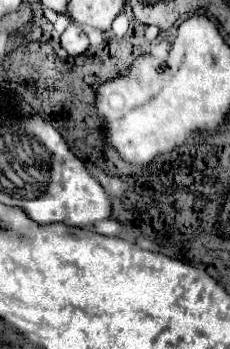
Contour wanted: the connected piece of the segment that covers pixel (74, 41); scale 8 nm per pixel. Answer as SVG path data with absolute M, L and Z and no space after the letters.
M70 23L68 25L68 29L60 37L60 43L74 57L80 55L80 53L84 53L88 49L88 37L86 37L84 29L78 23Z

